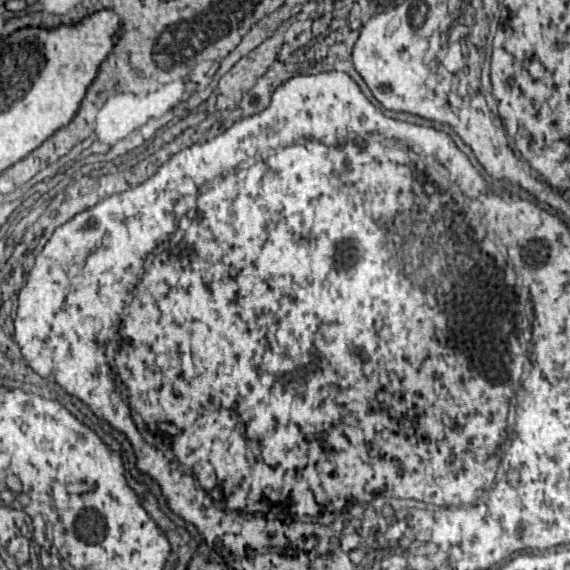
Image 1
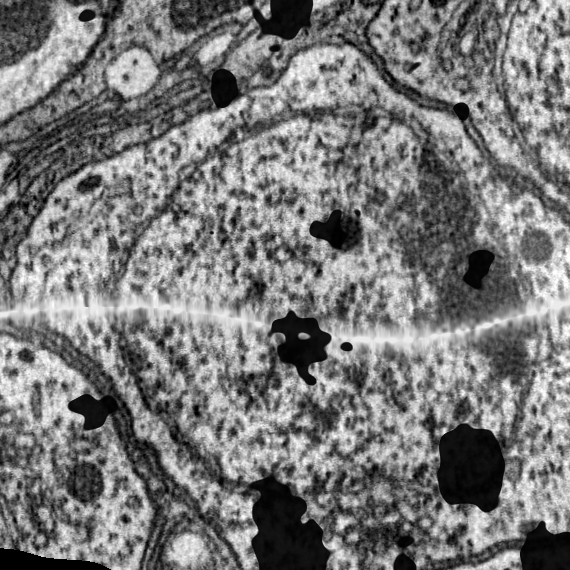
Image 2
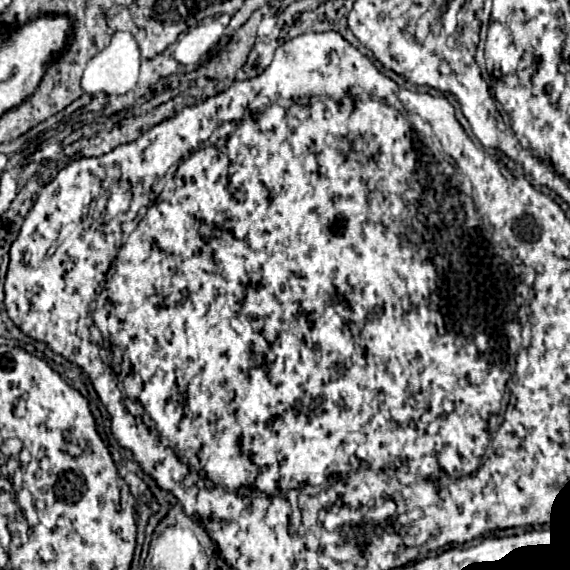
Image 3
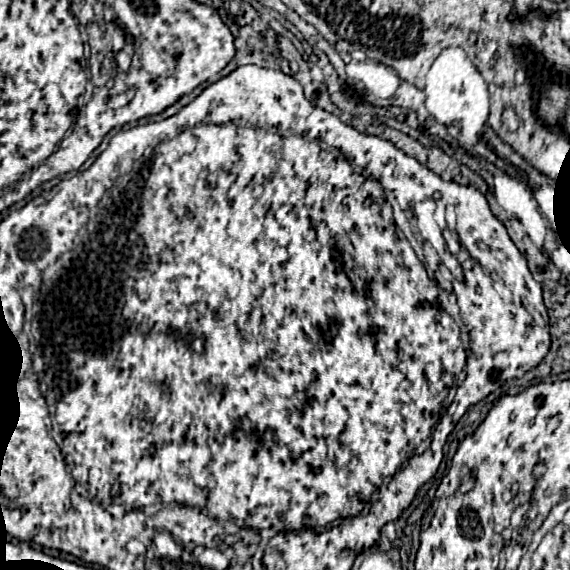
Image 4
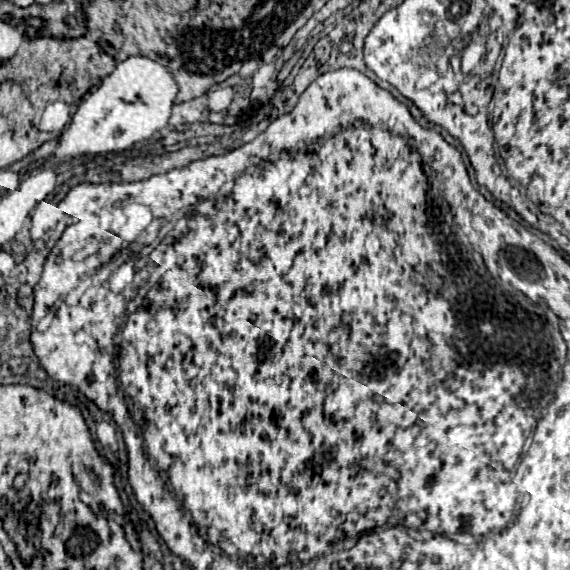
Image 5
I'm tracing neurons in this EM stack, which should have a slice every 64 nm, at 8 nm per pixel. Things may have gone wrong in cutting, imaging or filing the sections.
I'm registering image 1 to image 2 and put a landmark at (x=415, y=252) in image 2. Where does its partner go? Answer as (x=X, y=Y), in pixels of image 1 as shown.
(x=415, y=269)

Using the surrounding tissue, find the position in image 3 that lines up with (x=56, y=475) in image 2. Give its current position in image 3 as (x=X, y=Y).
(x=43, y=479)

